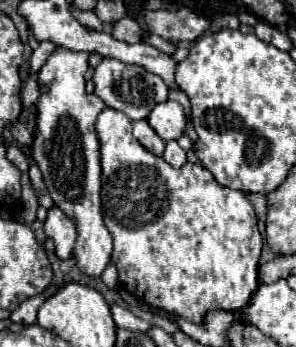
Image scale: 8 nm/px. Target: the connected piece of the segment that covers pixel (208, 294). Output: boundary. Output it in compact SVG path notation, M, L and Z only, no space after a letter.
M106 108L100 112L96 120L96 132L100 138L100 152L102 152L102 214L104 214L104 224L112 234L114 240L114 252L112 252L112 264L118 268L118 278L120 284L134 294L138 300L148 302L154 308L164 308L168 312L180 314L192 322L202 322L204 314L208 310L238 310L250 302L250 296L256 292L260 286L258 282L258 260L260 260L260 250L262 250L262 238L258 232L256 224L256 212L254 206L248 202L248 198L240 190L232 190L226 186L220 186L216 178L200 164L190 164L186 162L182 168L172 168L168 162L164 162L160 156L154 156L148 152L134 136L132 136L132 122L124 112L118 112L114 108Z

